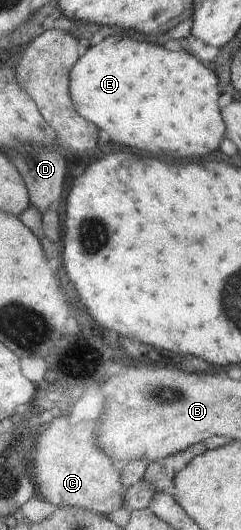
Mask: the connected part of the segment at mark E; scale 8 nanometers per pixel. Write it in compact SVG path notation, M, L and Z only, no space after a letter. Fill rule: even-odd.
M122 35L110 36L100 45L90 43L86 53L80 56L72 68L70 83L70 93L78 113L88 121L94 121L100 129L108 131L112 141L120 145L148 151L152 155L160 155L162 151L192 159L202 157L204 147L208 151L216 151L224 135L224 123L216 105L218 81L206 67L202 67L184 51L172 53L152 43L140 43Z

